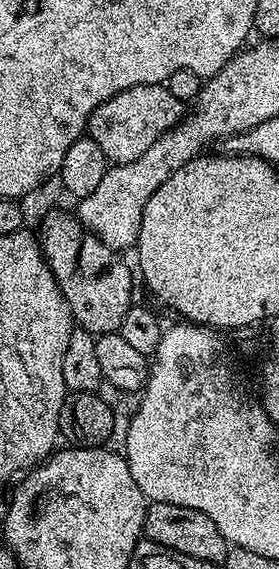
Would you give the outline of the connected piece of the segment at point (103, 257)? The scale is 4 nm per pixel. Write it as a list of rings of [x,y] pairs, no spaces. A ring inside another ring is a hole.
[[[53,210],[46,216],[45,227],[39,230],[39,234],[45,261],[48,262],[71,308],[74,323],[94,336],[118,333],[123,324],[123,316],[127,316],[130,306],[135,302],[132,298],[131,273],[124,264],[122,255],[107,244],[103,244],[103,240],[99,240],[94,234],[86,232],[72,213],[64,214],[61,210]]]

